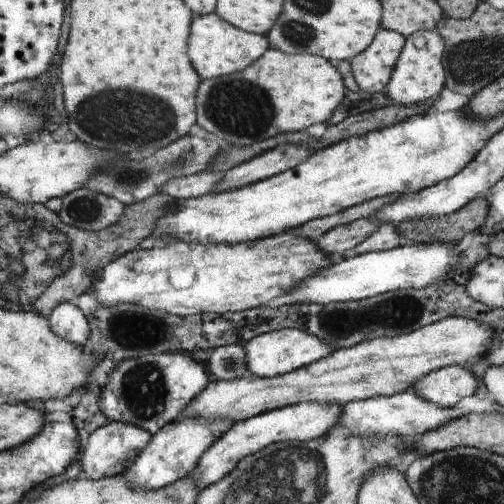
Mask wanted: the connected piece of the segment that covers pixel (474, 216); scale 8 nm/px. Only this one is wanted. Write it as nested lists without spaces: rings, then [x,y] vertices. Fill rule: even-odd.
[[[481,195],[460,210],[446,216],[418,218],[397,223],[396,232],[402,238],[406,238],[408,245],[446,242],[456,246],[466,234],[482,228],[490,210],[488,200]]]

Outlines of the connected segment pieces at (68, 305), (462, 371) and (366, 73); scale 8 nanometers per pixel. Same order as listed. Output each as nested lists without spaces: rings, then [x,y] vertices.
[[[70,301],[56,306],[47,320],[52,330],[60,338],[64,338],[76,346],[88,347],[84,346],[90,338],[88,320],[80,308],[76,308]]]
[[[452,365],[439,368],[434,372],[430,372],[430,374],[426,374],[426,376],[422,376],[410,391],[415,391],[420,398],[424,398],[424,400],[428,400],[428,402],[432,402],[436,406],[451,408],[460,402],[462,398],[474,396],[478,387],[477,383],[476,376],[464,366]]]
[[[381,28],[370,46],[349,60],[360,91],[384,93],[404,44],[402,34]]]

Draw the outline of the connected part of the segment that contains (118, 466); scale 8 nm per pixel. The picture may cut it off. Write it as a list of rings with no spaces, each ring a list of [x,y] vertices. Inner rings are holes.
[[[110,421],[106,426],[90,434],[86,446],[81,449],[80,466],[84,474],[94,480],[124,474],[124,470],[136,460],[136,456],[144,450],[144,446],[152,440],[152,437],[150,432],[137,426]]]

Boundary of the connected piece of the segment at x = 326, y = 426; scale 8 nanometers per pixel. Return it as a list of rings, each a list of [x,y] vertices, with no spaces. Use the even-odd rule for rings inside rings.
[[[312,402],[298,403],[250,417],[245,421],[236,421],[228,432],[224,432],[200,456],[198,468],[189,476],[192,476],[192,480],[198,488],[206,488],[208,485],[216,484],[226,474],[230,474],[230,471],[240,462],[241,458],[256,454],[268,445],[275,442],[306,442],[324,436],[340,423],[340,416],[342,416],[342,406]]]

